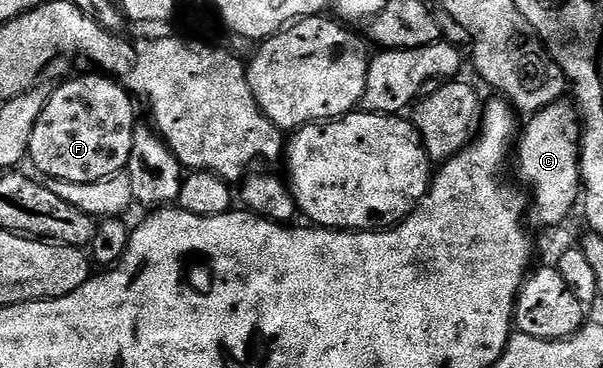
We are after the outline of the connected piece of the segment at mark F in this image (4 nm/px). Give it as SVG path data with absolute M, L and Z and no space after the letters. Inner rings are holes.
M95 75L68 80L61 88L53 87L42 114L38 114L38 122L34 122L28 160L49 181L89 184L119 177L127 169L138 123L137 101L120 81Z

